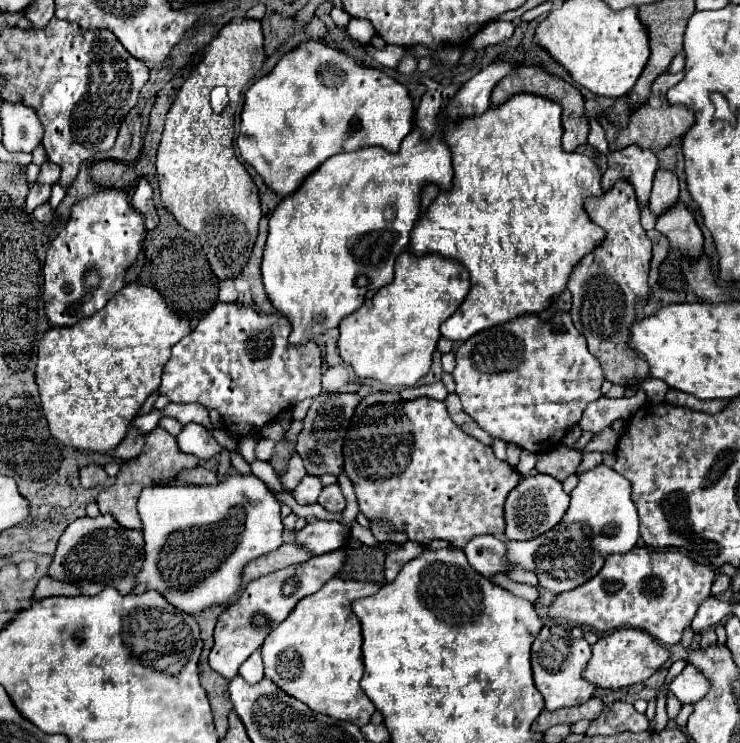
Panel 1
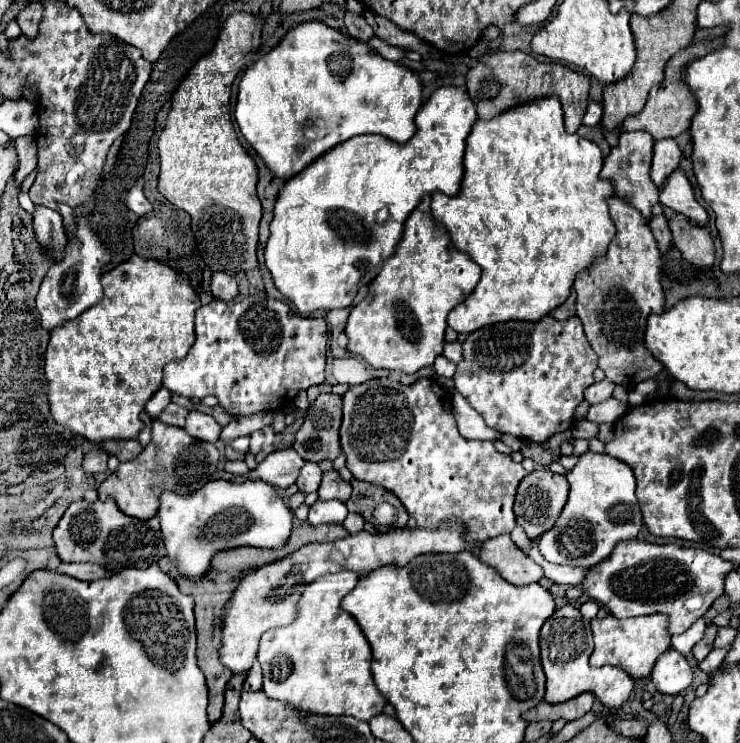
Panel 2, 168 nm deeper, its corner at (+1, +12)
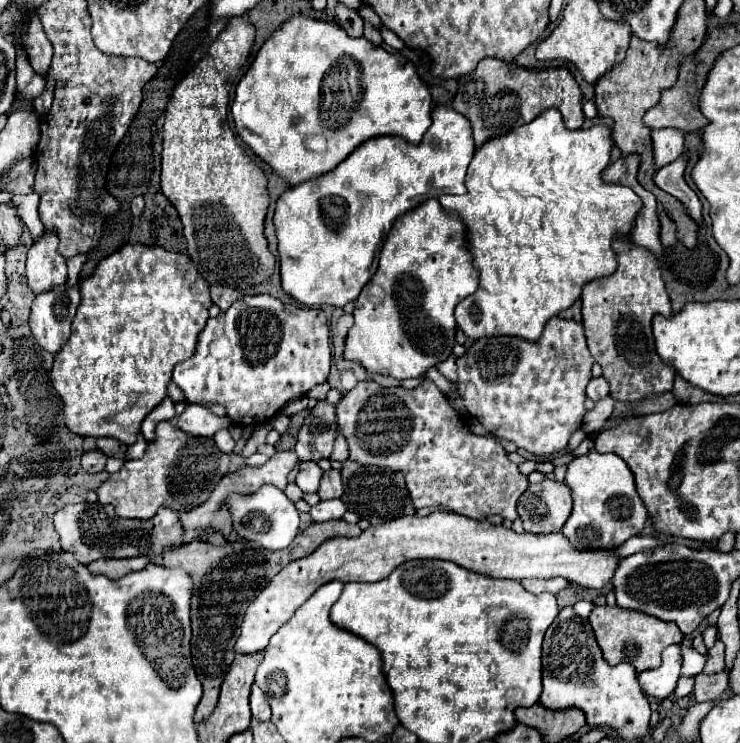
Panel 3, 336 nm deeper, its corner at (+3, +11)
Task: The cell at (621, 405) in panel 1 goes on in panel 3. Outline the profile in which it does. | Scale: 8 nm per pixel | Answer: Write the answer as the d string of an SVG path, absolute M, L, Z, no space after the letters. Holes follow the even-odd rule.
M603 377L591 379L591 383L587 385L587 397L591 401L599 401L599 399L603 399L607 395L609 395L609 383Z

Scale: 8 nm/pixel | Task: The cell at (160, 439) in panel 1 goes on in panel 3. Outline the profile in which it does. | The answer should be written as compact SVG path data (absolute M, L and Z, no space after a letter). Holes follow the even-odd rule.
M161 421L155 427L155 439L147 445L145 455L125 461L121 471L109 475L109 479L101 483L97 489L99 503L111 503L119 517L129 519L151 519L159 507L183 513L205 503L227 469L229 455L219 451L213 439L187 435L169 421Z

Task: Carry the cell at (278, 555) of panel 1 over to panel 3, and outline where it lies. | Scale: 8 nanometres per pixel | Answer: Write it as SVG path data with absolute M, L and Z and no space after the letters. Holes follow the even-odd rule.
M337 519L327 523L311 523L293 539L289 549L283 551L265 551L257 543L247 541L231 541L225 545L191 541L163 553L163 565L171 567L181 565L193 579L195 587L191 597L191 623L193 623L191 653L193 653L193 667L203 683L203 699L195 711L195 723L201 723L205 717L209 717L219 701L219 687L235 659L233 645L239 637L243 613L251 603L251 599L257 595L257 591L265 587L269 579L275 573L279 573L283 565L313 553L323 541L333 537L357 537L357 535L361 535L359 525L349 525L347 521Z

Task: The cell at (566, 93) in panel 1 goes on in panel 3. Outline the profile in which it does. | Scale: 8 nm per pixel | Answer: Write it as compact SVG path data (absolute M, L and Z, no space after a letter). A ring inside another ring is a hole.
M483 59L475 71L471 71L469 75L463 75L459 79L459 89L457 89L457 95L453 99L453 109L463 113L465 117L469 117L469 121L471 121L475 145L481 145L483 141L487 141L491 137L497 137L501 133L507 133L507 131L519 127L519 125L533 121L533 117L537 117L539 113L543 113L549 107L557 107L563 113L567 129L579 129L585 121L581 105L583 105L581 87L565 67L527 69L527 67L519 67L515 63L505 63L501 59Z

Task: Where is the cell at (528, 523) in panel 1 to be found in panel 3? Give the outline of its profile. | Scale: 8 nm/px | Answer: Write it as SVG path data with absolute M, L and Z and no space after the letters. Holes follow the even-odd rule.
M555 479L529 485L517 503L527 533L557 533L571 515L571 489Z

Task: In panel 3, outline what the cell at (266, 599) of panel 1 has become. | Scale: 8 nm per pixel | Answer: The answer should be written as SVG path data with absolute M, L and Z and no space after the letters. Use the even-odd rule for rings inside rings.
M441 511L427 517L399 517L377 527L369 527L353 539L329 539L309 557L287 563L249 603L235 653L245 655L263 651L271 635L293 617L293 613L315 593L319 585L329 581L381 581L389 577L397 565L413 559L445 559L469 571L501 579L565 577L567 581L589 589L603 589L617 569L617 559L611 551L579 551L561 533L519 535L503 525L491 525L487 519L463 519L463 515Z

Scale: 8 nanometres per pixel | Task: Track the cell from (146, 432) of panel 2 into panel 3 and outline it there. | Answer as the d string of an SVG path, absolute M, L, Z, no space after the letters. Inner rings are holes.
M139 433L137 435L137 441L129 447L129 451L127 451L127 459L141 459L141 455L145 453L145 449L147 449L147 441L145 441L145 437Z

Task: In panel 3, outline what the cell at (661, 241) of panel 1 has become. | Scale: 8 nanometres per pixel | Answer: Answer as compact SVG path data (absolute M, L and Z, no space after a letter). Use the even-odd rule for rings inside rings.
M659 213L659 221L661 221L661 245L671 247L677 241L675 223L667 217L667 213Z

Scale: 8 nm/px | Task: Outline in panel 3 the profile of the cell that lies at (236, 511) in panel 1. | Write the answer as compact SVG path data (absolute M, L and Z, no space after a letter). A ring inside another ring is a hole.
M261 485L261 489L257 489L251 495L239 495L239 493L227 495L225 507L231 515L233 535L245 541L253 541L267 551L289 547L289 543L299 533L299 513L295 505L287 499L287 495L281 489L273 485Z

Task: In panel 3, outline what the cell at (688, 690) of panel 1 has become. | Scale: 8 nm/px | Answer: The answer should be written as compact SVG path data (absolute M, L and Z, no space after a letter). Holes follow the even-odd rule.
M671 645L663 651L663 661L657 669L639 673L639 685L645 693L665 699L677 687L677 679L681 675L681 653L679 645Z

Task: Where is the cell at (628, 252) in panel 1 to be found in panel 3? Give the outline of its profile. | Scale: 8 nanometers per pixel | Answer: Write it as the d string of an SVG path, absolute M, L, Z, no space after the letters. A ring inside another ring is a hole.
M615 237L613 251L617 255L617 271L585 283L581 313L589 351L603 367L603 377L611 385L611 397L633 403L651 393L671 391L673 387L675 371L657 355L651 333L653 315L671 317L673 313L657 257L635 245L631 237Z

